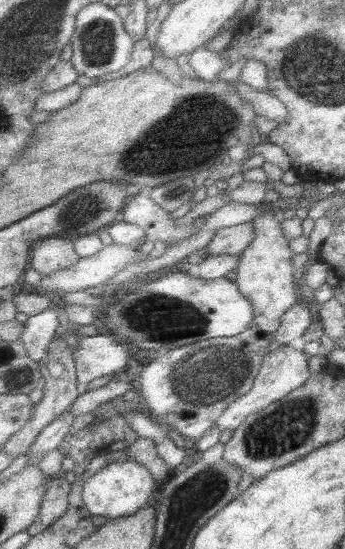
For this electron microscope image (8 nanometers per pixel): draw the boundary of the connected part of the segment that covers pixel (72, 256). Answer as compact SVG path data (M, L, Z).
M48 238L40 241L34 250L30 267L45 278L80 262L74 239Z

